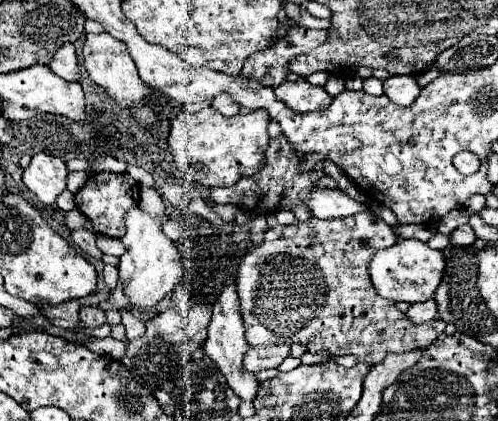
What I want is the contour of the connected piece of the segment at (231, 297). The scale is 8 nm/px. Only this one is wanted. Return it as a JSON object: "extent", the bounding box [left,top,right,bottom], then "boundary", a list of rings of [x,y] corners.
{"extent":[204,278,258,402],"boundary":[[[230,278],[230,280],[226,280],[224,290],[218,296],[218,302],[214,304],[204,352],[218,364],[220,372],[226,376],[226,382],[234,390],[234,394],[240,400],[252,402],[252,398],[256,396],[256,390],[258,390],[258,380],[254,378],[254,374],[246,374],[242,370],[242,360],[244,360],[246,350],[248,350],[248,344],[246,344],[246,338],[244,338],[244,324],[242,324],[242,318],[240,318],[240,302],[238,302],[238,296],[236,296],[236,282]]]}

